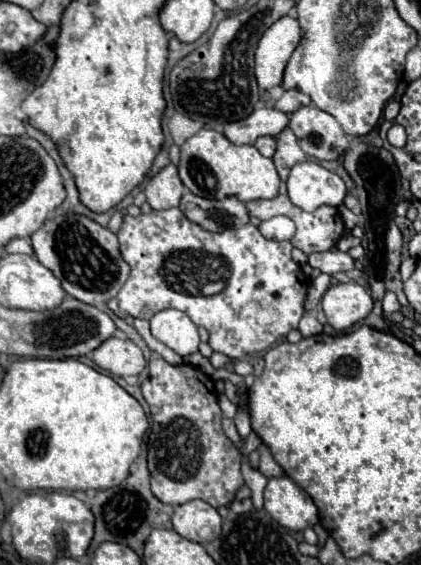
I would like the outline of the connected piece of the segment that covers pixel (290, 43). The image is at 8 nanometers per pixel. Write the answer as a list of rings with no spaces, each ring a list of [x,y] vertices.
[[[281,17],[259,39],[255,51],[255,77],[263,91],[283,83],[285,65],[301,41],[297,19]]]

